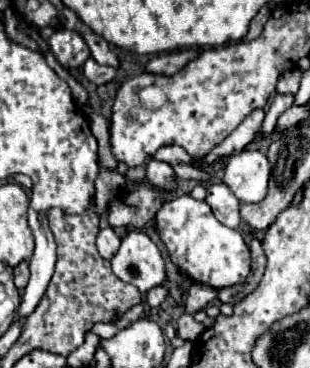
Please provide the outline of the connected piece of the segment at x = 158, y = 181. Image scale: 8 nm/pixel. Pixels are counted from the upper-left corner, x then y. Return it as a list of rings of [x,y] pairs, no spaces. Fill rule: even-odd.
[[[153,159],[149,165],[147,165],[147,181],[161,189],[161,191],[173,191],[177,187],[175,183],[175,171],[169,163],[161,163],[157,159]]]

